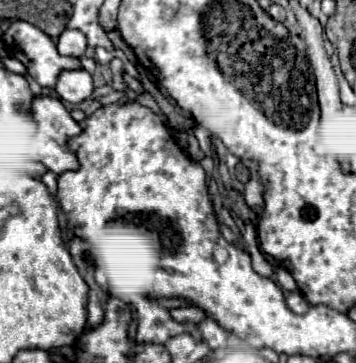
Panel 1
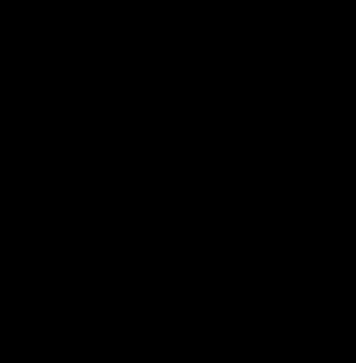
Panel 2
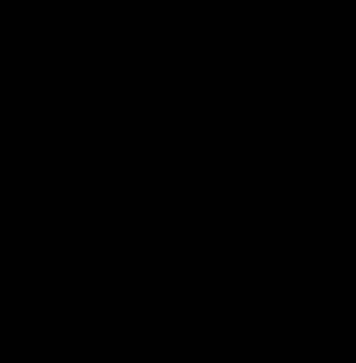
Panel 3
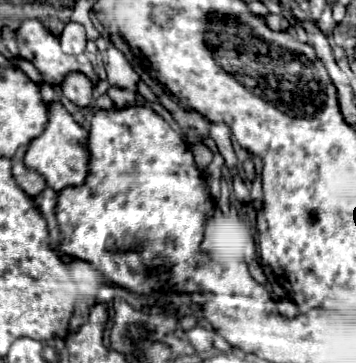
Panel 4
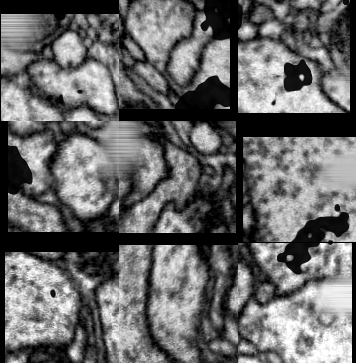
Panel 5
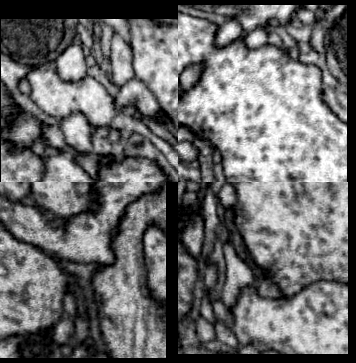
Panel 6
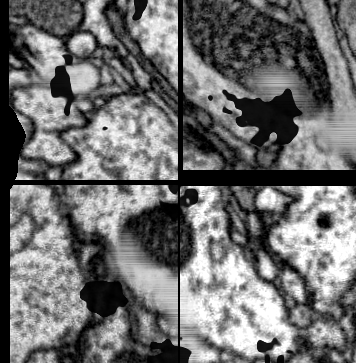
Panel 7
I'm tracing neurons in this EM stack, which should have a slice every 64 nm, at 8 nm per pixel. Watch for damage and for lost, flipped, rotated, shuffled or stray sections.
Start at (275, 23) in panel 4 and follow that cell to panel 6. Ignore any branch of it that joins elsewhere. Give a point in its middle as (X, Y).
(256, 39)

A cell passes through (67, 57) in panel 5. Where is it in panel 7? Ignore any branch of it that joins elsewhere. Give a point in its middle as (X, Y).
(82, 44)

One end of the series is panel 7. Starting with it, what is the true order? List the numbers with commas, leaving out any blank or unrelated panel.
7, 1, 4, 6, 5

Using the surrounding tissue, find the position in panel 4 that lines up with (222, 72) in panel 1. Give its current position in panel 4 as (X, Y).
(222, 73)

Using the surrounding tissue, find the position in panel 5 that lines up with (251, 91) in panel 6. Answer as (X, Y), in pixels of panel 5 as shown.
(254, 82)

